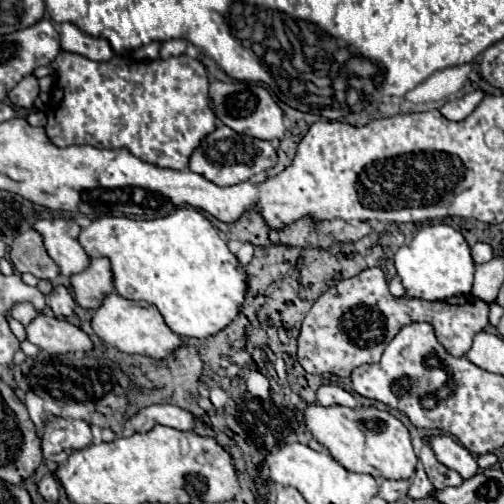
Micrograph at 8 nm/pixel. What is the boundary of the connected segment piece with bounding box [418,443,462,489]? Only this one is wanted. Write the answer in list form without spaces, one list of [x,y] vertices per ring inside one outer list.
[[[428,443],[422,445],[422,449],[420,449],[420,453],[418,453],[418,459],[422,461],[422,465],[424,465],[424,469],[426,469],[426,475],[428,475],[428,479],[432,481],[432,485],[434,485],[436,489],[444,489],[444,487],[460,485],[460,483],[462,483],[462,477],[460,477],[456,471],[444,467],[444,465],[434,457],[434,451],[430,449]]]

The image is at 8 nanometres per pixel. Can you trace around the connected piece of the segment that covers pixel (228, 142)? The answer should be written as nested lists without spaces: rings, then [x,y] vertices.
[[[218,123],[216,131],[210,133],[200,143],[200,147],[192,153],[188,169],[194,171],[194,173],[200,173],[206,179],[210,179],[212,183],[224,187],[224,185],[242,183],[242,181],[250,179],[252,175],[268,171],[268,169],[272,169],[276,165],[276,161],[278,161],[278,149],[274,147],[274,143],[234,133],[234,129],[230,129],[228,125]]]

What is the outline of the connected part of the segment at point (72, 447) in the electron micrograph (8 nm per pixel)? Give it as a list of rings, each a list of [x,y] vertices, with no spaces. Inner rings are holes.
[[[50,417],[42,431],[42,453],[46,461],[64,463],[76,449],[92,443],[90,423],[68,417]]]

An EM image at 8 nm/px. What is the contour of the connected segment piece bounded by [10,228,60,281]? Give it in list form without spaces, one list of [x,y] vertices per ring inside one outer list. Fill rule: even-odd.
[[[32,228],[20,233],[10,249],[10,261],[18,273],[32,273],[40,279],[54,279],[60,271],[42,245],[42,237]]]

